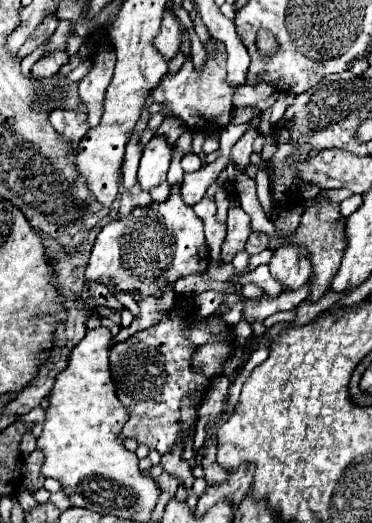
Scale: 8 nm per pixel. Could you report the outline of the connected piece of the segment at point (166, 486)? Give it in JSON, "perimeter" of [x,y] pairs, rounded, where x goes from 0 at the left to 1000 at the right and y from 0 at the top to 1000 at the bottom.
{"perimeter":[[[430,887],[392,899],[392,910],[409,910],[425,922],[425,929],[435,933],[435,941],[473,941],[473,933],[484,925],[484,918],[473,918],[473,910],[452,910],[441,902],[441,895],[430,895]]]}

